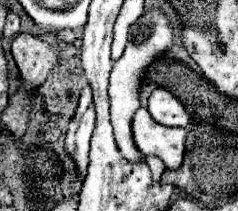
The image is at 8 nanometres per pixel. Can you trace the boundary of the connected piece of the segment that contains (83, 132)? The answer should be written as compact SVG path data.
M87 83L81 91L79 97L79 107L75 117L69 123L67 137L65 137L65 147L71 153L71 157L77 161L77 181L73 185L73 193L79 193L81 183L87 173L87 163L89 163L89 139L95 129L95 103L91 97L91 85Z

